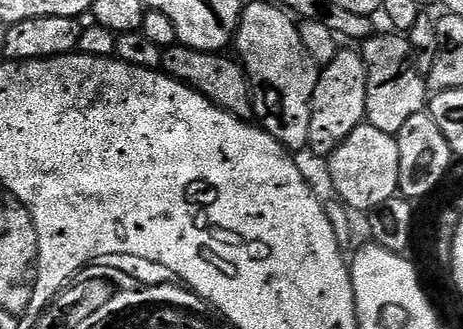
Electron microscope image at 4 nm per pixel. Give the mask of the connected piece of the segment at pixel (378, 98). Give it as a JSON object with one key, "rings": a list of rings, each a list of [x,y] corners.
{"rings":[[[374,34],[363,41],[362,55],[368,71],[367,123],[378,126],[378,130],[386,134],[395,136],[414,114],[425,111],[430,93],[426,76],[416,68],[416,58],[409,37],[404,34],[391,35]]]}

